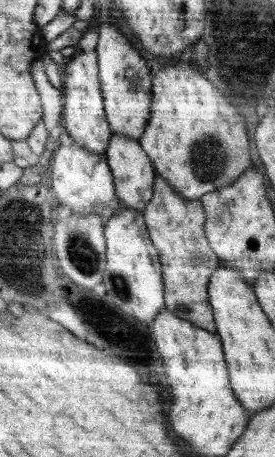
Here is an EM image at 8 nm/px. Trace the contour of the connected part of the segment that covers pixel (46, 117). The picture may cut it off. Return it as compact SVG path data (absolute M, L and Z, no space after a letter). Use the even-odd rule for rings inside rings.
M43 60L34 61L31 66L32 80L41 98L43 110L41 120L44 121L50 138L58 140L62 134L60 121L63 115L63 91L50 84L45 73Z

